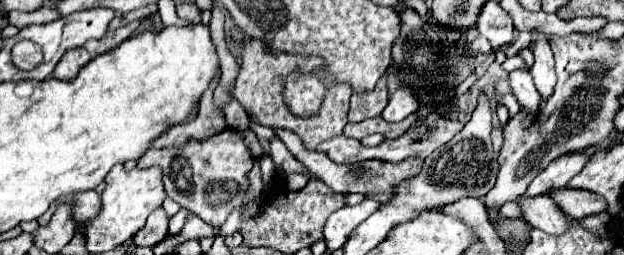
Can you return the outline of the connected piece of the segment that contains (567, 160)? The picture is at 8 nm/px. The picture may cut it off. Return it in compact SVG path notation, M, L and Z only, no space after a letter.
M573 153L573 155L563 155L555 161L551 161L549 167L545 171L541 171L535 177L535 181L529 185L525 197L537 197L537 195L551 193L555 189L563 189L567 185L567 181L583 169L587 159L589 159L587 153Z

